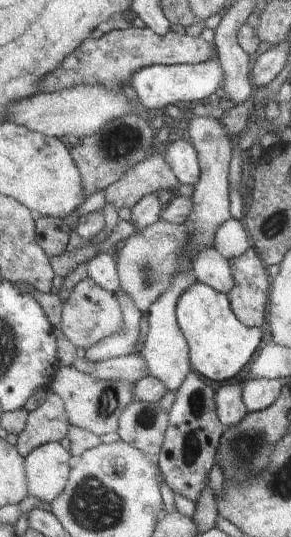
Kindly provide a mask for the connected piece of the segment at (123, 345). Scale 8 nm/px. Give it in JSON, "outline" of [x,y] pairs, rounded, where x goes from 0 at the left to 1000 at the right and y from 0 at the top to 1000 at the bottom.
{"outline":[[[412,536],[399,547],[430,587],[430,615],[381,624],[296,654],[292,667],[316,678],[467,655],[467,639],[488,624],[485,575],[426,536]]]}

